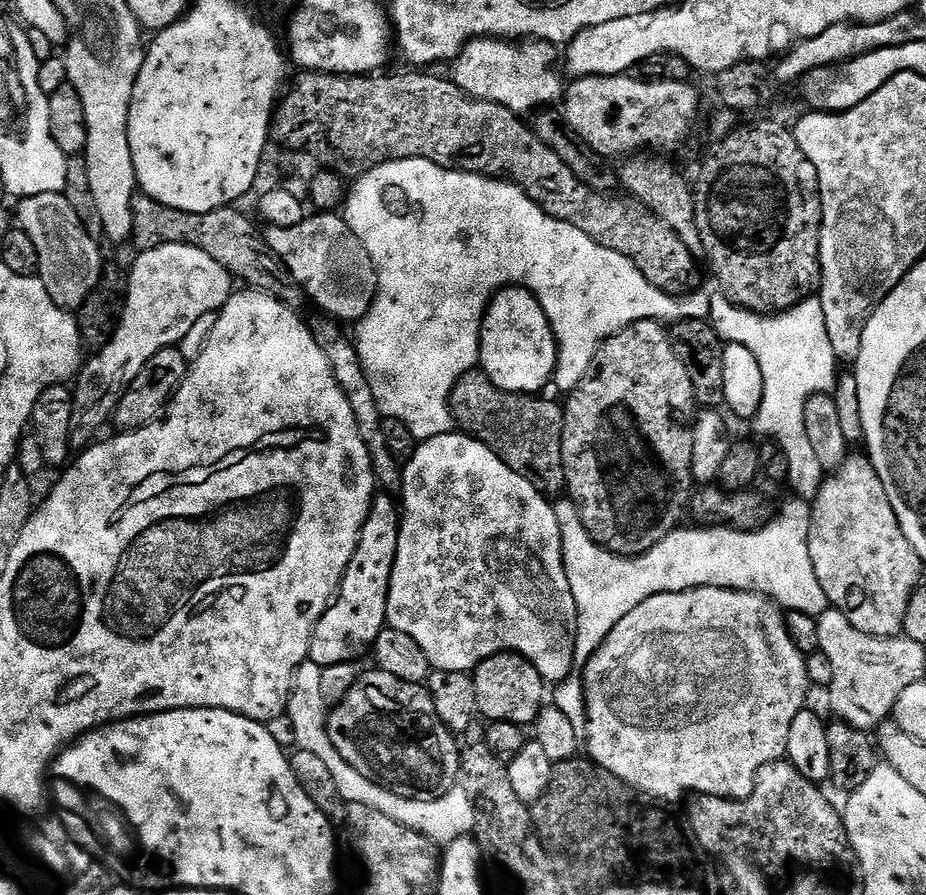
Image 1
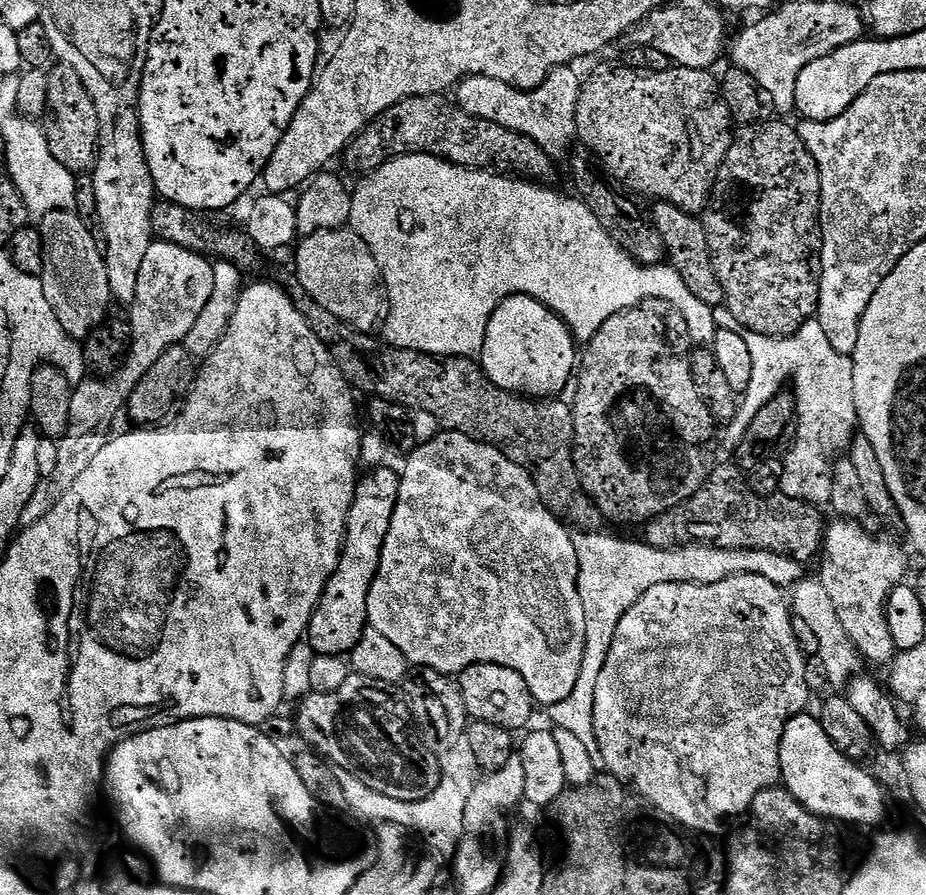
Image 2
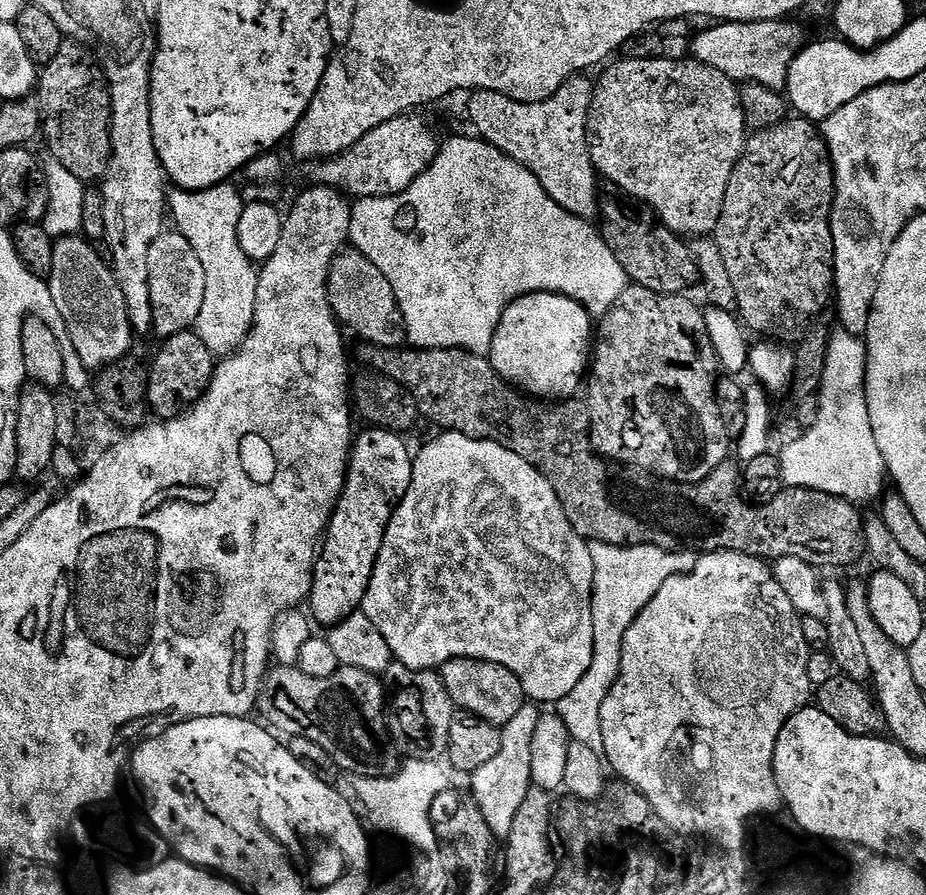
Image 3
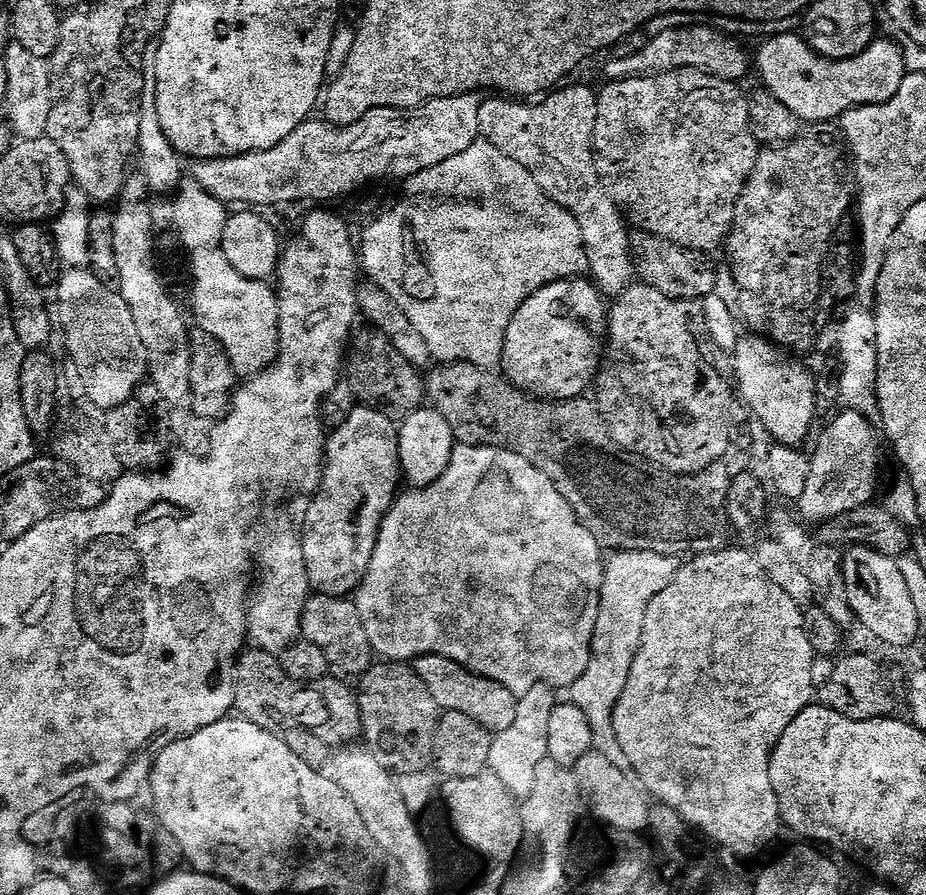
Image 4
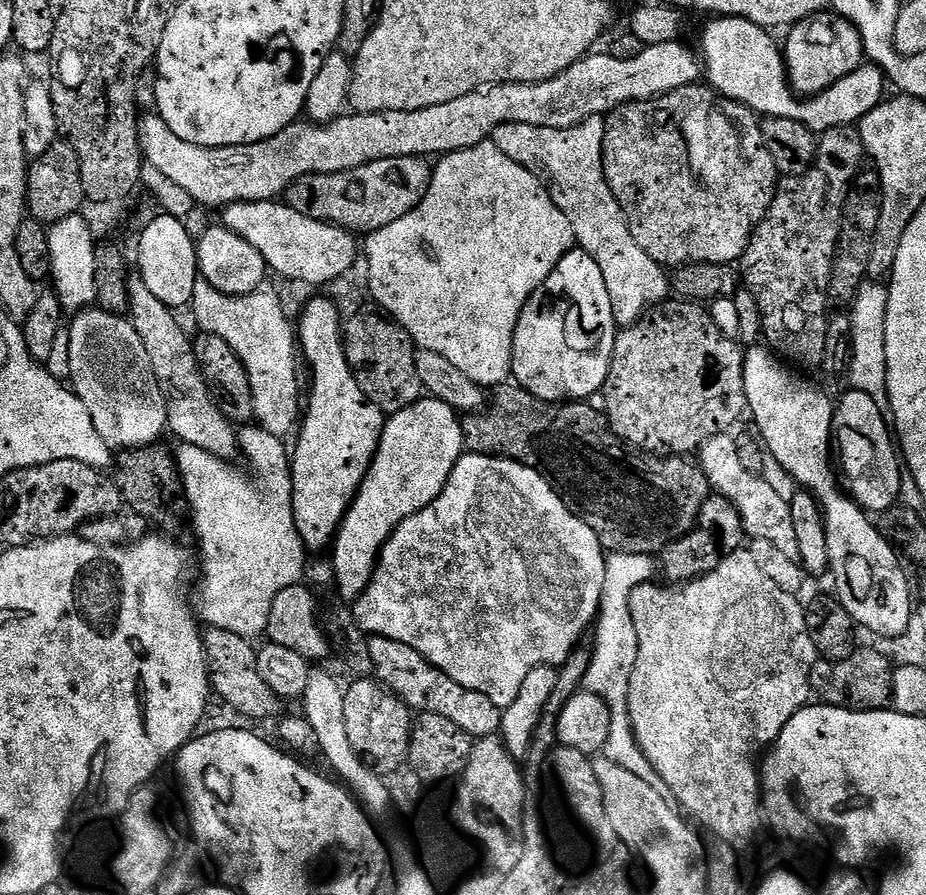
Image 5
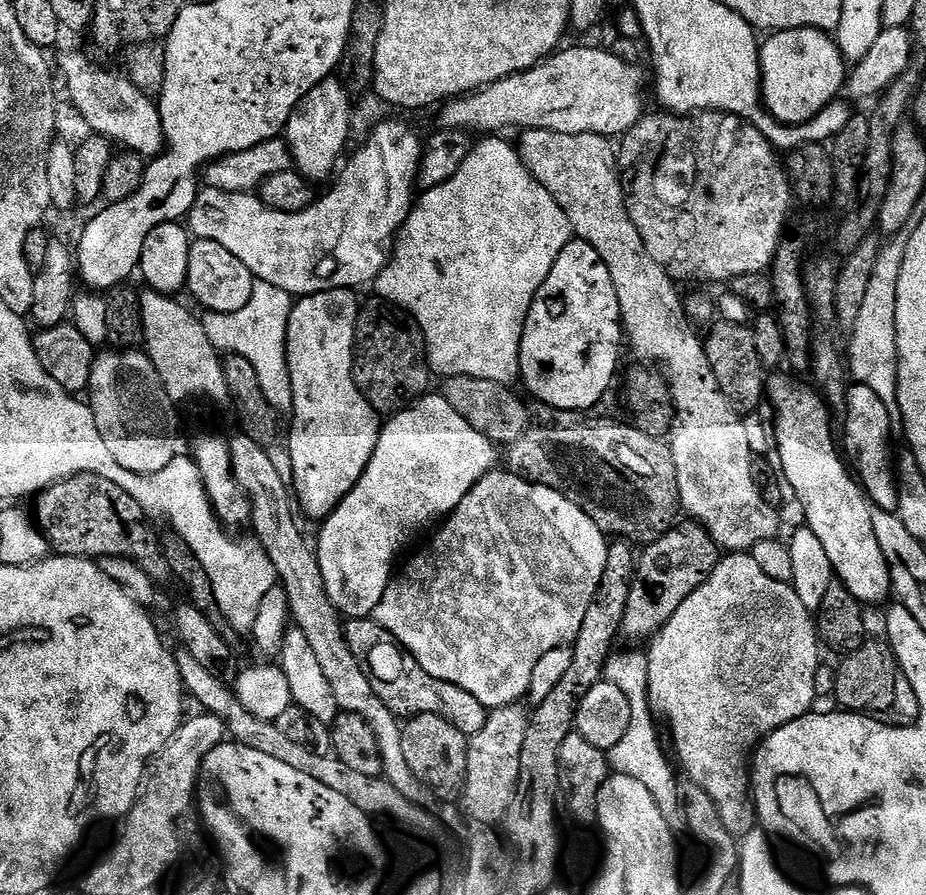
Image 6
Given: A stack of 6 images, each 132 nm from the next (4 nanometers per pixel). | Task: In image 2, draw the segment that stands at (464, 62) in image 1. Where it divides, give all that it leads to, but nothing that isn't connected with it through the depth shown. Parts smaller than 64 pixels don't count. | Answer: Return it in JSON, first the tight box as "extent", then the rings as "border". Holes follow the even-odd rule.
{"extent":[454,66,582,157],"border":[[[572,66],[555,68],[538,87],[532,88],[529,92],[500,82],[498,78],[466,76],[455,87],[454,100],[458,107],[474,118],[498,122],[498,126],[506,126],[506,130],[514,130],[538,142],[538,146],[542,146],[542,150],[548,156],[567,157],[577,139],[576,111],[582,83],[582,76],[574,69]]]}

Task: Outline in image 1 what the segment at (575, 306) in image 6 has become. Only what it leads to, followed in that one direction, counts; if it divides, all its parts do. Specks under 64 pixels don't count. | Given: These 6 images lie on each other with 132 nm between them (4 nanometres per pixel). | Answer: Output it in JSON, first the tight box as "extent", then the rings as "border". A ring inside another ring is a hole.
{"extent":[479,288,558,394],"border":[[[504,288],[492,298],[480,327],[479,367],[507,392],[540,394],[556,372],[558,349],[550,322],[530,292],[524,288]]]}

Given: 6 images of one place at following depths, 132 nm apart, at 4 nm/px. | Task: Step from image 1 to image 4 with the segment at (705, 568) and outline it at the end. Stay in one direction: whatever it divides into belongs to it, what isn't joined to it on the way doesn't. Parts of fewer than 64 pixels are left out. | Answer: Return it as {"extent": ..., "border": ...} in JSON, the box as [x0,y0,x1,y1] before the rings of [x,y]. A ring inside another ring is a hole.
{"extent":[570,552,681,773],"border":[[[614,552],[604,561],[604,585],[592,639],[592,657],[582,678],[572,684],[570,700],[586,714],[586,722],[590,722],[593,749],[610,758],[623,772],[631,773],[632,766],[618,742],[618,734],[614,734],[614,710],[618,698],[622,698],[622,690],[626,690],[626,678],[630,678],[630,666],[634,666],[642,642],[642,626],[649,616],[650,602],[674,582],[681,566],[681,557],[653,552]]]}

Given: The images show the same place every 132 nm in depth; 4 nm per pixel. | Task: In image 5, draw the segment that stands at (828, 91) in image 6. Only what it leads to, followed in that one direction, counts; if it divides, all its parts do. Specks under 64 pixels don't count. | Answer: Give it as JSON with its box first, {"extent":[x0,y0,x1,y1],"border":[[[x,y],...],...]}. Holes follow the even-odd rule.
{"extent":[782,10,865,98],"border":[[[825,10],[800,20],[787,29],[788,37],[782,40],[784,67],[788,70],[788,82],[793,92],[801,98],[817,96],[834,82],[846,78],[855,68],[865,63],[864,43],[850,20]]]}

